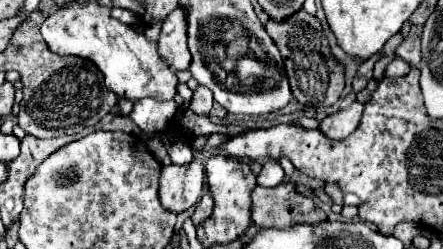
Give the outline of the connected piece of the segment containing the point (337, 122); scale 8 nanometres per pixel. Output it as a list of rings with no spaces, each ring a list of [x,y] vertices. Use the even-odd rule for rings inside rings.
[[[354,101],[348,109],[344,111],[336,111],[328,117],[324,117],[318,125],[318,129],[328,137],[328,139],[346,139],[356,127],[358,127],[358,121],[360,121],[360,115],[364,111],[364,105]]]

